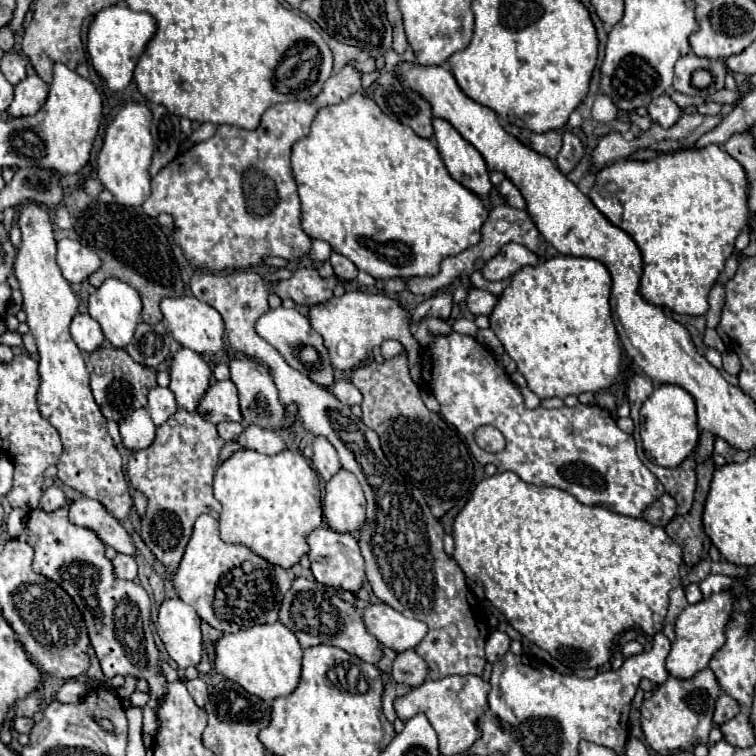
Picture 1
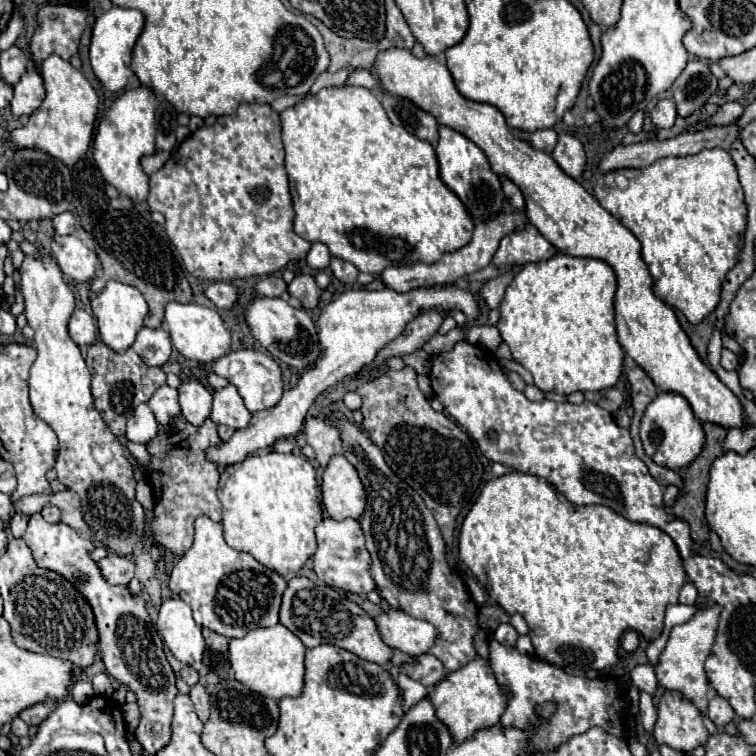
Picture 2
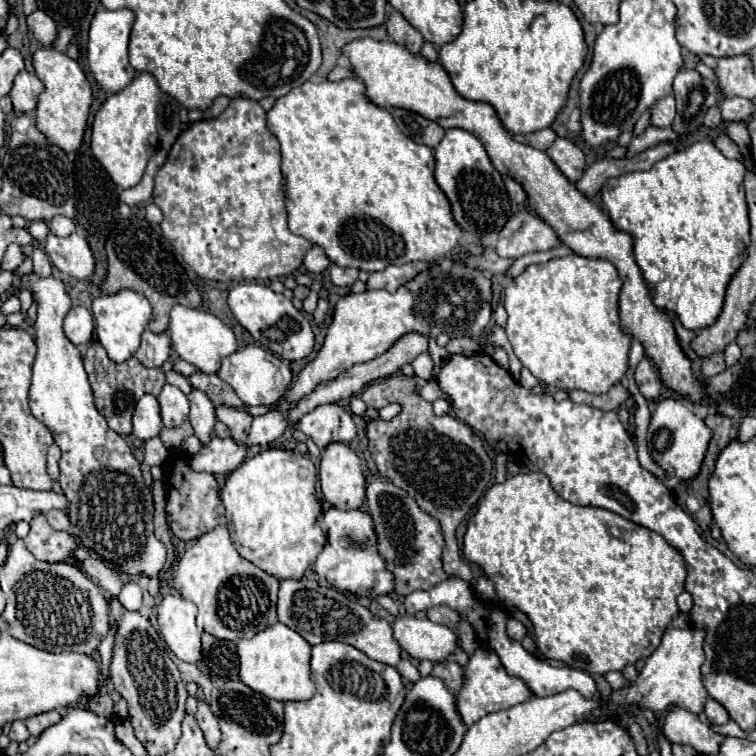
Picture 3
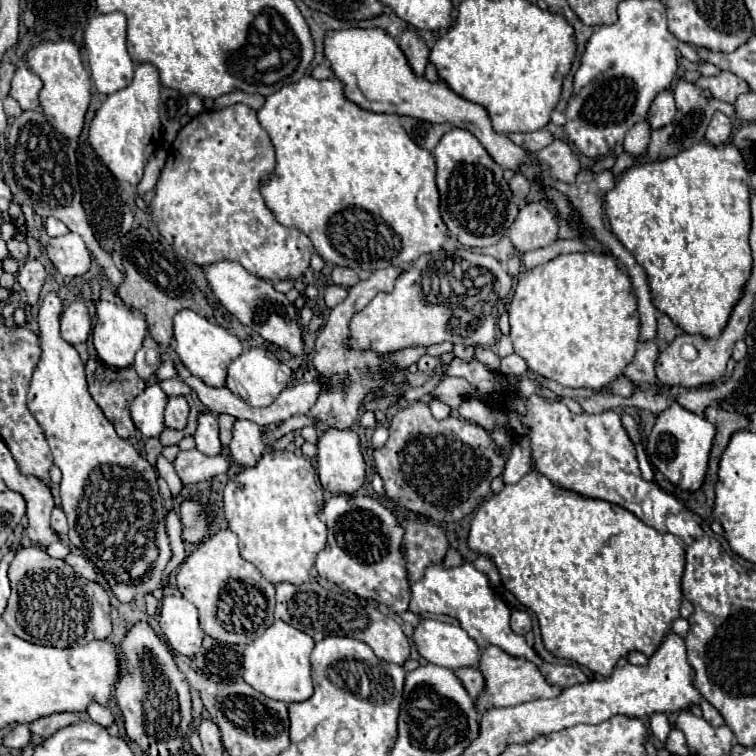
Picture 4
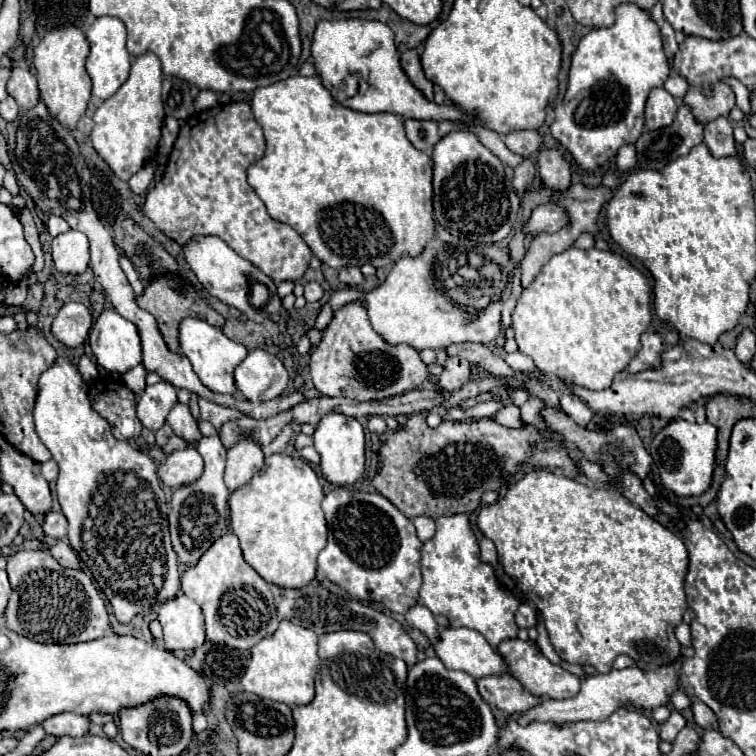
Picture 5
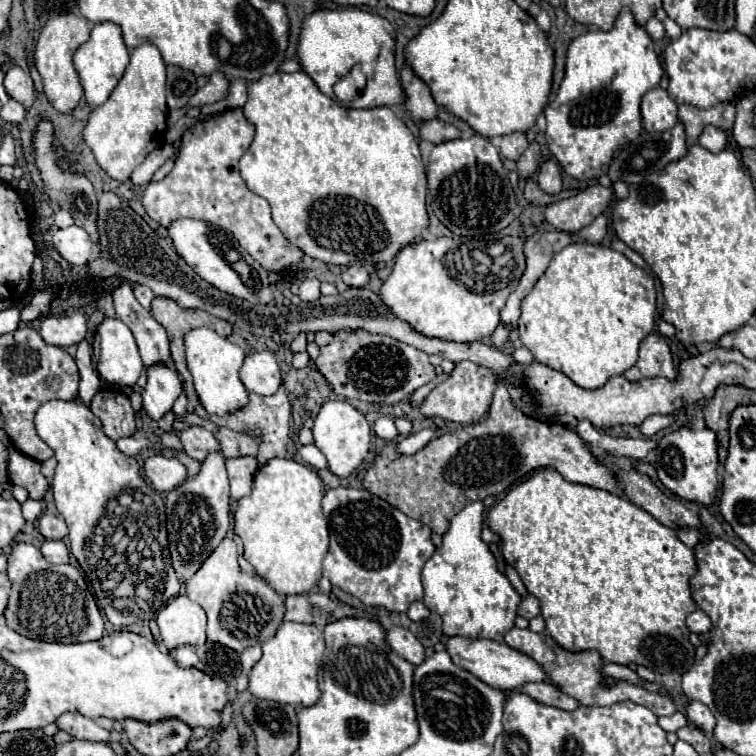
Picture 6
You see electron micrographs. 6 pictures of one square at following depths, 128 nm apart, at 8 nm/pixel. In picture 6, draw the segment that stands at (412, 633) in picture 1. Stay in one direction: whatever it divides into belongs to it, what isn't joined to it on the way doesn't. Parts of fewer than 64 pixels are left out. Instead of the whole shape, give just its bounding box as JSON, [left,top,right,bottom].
[446,636,546,692]

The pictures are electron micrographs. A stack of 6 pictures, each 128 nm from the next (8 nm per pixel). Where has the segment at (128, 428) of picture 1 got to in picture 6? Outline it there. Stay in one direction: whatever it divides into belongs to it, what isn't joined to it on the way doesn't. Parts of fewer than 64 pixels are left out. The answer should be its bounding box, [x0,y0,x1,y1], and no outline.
[142,366,182,420]

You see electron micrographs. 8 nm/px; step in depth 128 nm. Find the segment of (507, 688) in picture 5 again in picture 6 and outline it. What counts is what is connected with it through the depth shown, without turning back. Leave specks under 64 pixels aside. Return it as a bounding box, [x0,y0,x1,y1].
[518,682,578,710]

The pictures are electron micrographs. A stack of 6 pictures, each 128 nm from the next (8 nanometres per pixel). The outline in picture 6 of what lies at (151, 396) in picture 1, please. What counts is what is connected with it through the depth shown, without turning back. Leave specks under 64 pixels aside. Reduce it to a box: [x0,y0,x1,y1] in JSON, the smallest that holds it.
[178,426,218,462]

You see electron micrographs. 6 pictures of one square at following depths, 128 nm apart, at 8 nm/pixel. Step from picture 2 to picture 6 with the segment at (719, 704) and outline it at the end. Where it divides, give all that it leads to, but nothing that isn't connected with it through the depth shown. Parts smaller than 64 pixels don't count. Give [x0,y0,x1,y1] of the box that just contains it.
[686,702,716,734]

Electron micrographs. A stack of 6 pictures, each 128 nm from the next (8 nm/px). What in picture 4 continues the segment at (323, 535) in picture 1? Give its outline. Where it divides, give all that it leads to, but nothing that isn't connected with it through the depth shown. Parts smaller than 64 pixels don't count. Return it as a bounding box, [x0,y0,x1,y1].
[316,494,410,614]

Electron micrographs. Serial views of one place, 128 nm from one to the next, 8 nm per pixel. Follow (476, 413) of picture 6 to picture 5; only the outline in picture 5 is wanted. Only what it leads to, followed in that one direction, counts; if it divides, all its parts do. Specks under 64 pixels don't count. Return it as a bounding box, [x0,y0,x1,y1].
[440,356,470,390]

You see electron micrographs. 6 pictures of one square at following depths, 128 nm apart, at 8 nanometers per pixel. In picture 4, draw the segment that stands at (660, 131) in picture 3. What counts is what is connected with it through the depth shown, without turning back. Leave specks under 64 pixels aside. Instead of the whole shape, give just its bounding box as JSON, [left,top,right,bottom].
[612,152,636,178]

